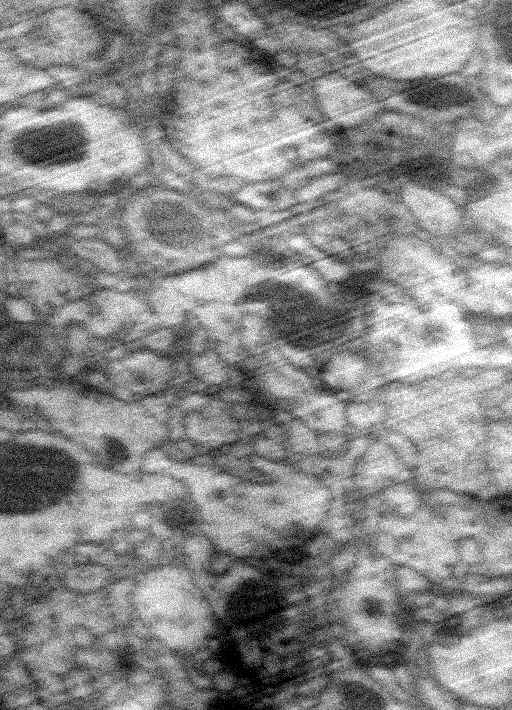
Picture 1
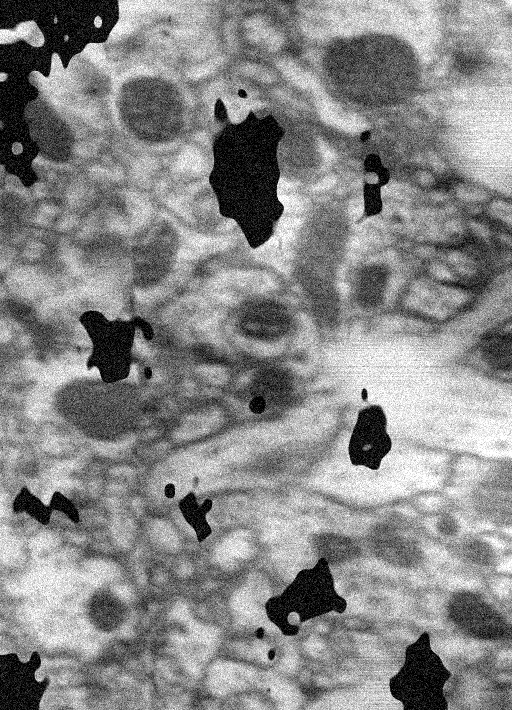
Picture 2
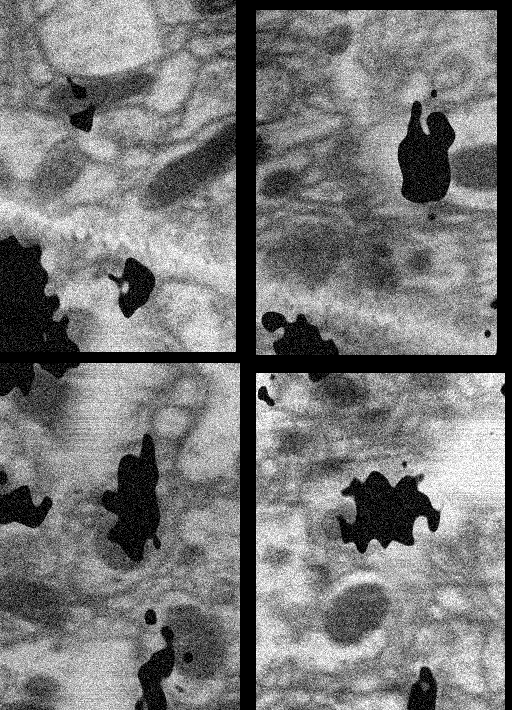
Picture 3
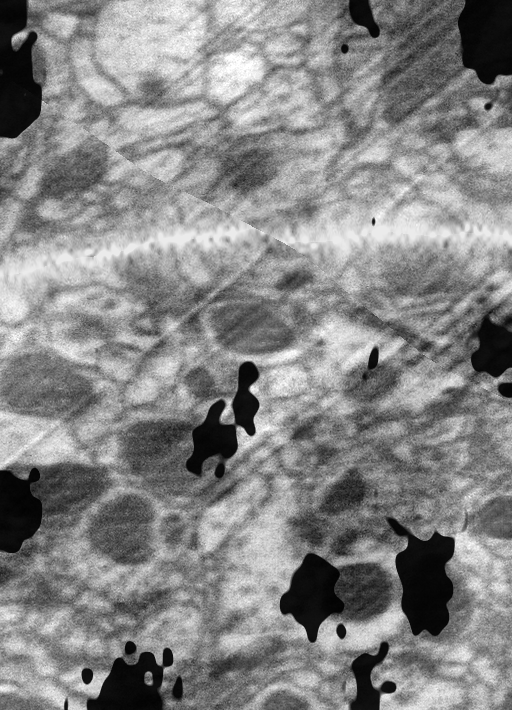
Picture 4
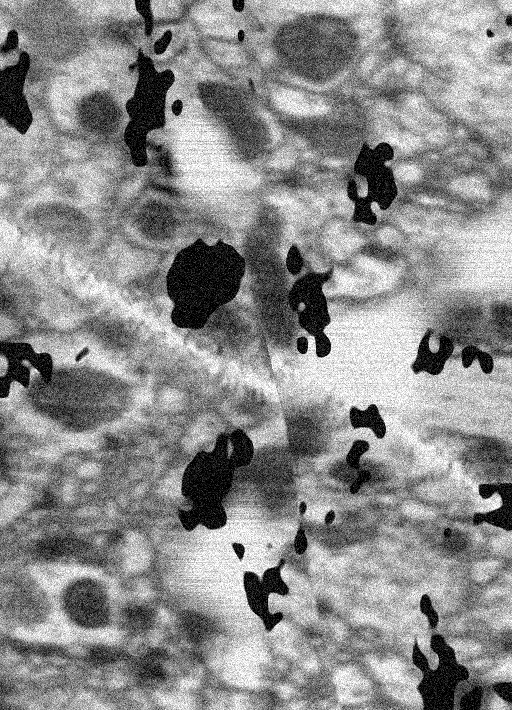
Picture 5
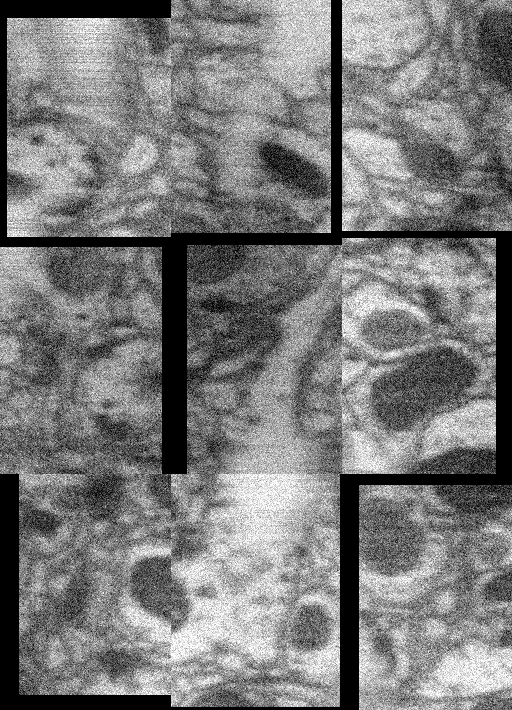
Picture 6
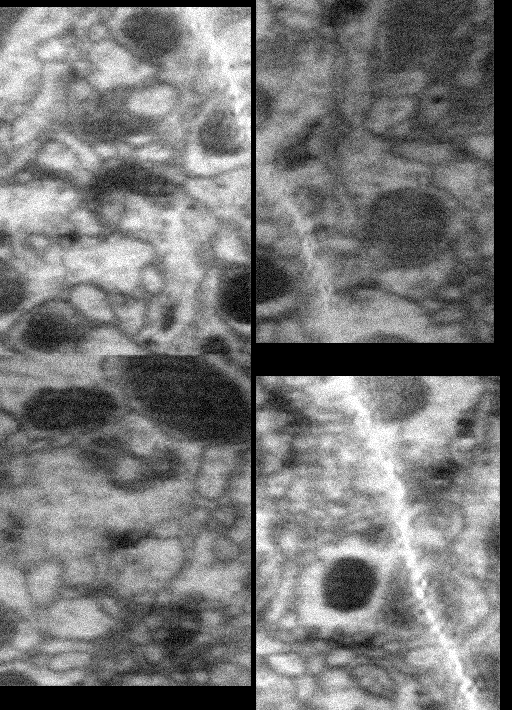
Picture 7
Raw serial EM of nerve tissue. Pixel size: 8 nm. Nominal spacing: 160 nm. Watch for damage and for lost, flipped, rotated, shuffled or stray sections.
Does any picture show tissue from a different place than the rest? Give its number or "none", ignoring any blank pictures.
none

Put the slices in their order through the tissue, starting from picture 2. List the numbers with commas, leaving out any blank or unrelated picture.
2, 5, 7, 4, 6, 3, 1

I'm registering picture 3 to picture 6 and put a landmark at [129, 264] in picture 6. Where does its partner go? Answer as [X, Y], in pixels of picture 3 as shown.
[361, 264]

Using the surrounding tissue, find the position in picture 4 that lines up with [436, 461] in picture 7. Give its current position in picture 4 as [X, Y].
[434, 445]

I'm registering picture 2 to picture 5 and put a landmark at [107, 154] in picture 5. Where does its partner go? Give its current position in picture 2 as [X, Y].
[159, 142]

